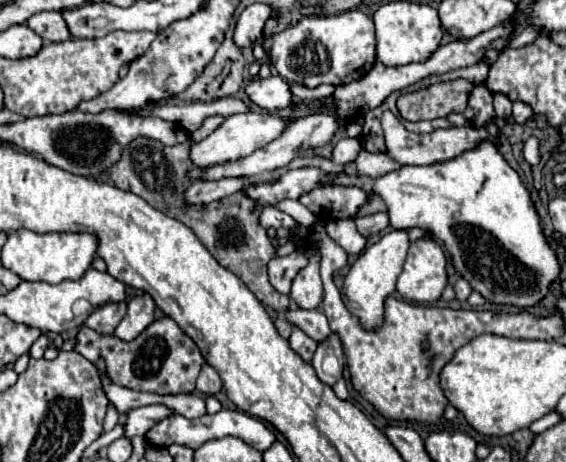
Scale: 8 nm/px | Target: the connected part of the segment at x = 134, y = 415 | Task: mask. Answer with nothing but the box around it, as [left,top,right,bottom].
[124,405,172,437]

